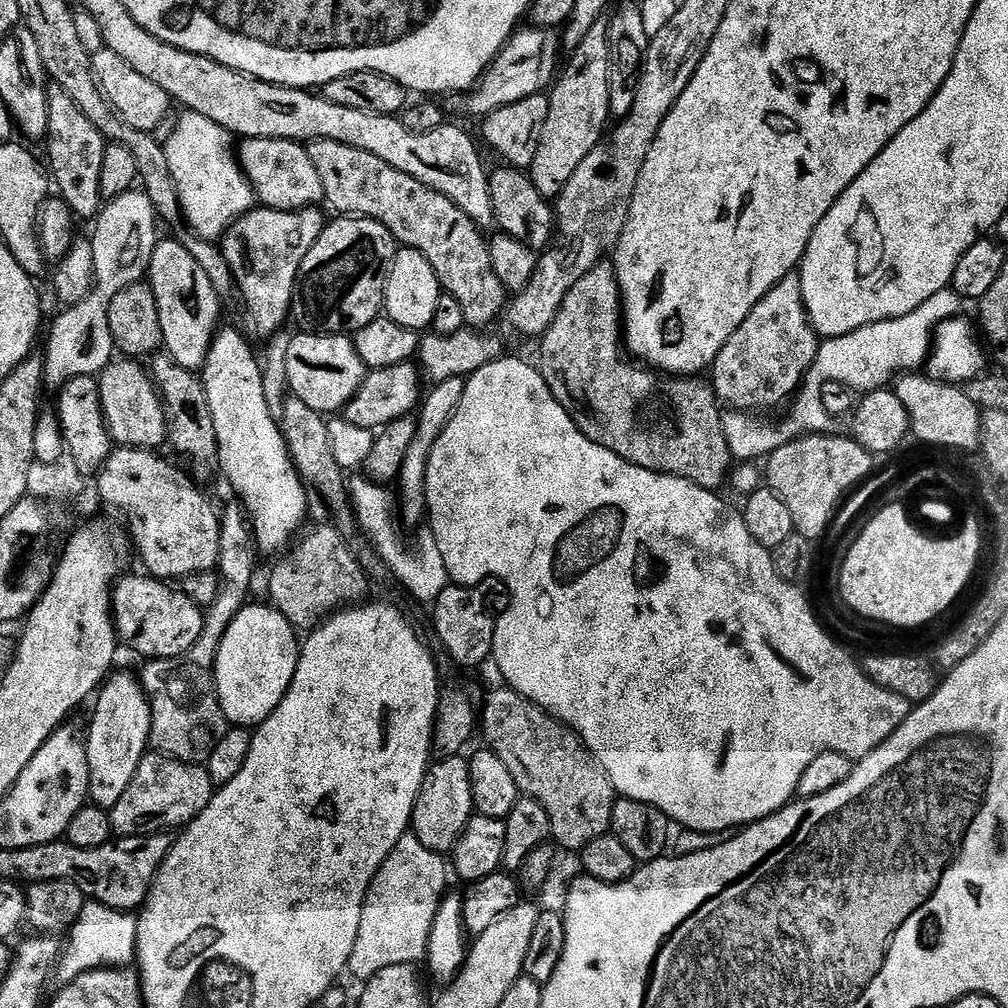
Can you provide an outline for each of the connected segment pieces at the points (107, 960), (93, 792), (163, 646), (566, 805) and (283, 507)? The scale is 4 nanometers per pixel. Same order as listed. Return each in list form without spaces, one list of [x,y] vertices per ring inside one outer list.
[[[85,901],[77,921],[69,929],[71,936],[61,951],[60,961],[54,973],[59,985],[69,984],[74,978],[92,969],[104,967],[125,967],[135,959],[137,944],[137,917],[96,901]]]
[[[119,670],[113,671],[104,681],[95,700],[96,709],[92,712],[88,732],[86,728],[90,766],[88,795],[91,803],[111,810],[118,798],[126,794],[126,786],[130,786],[142,758],[149,751],[152,738],[152,707],[139,679],[133,673],[131,676],[130,673]]]
[[[147,574],[121,575],[112,589],[112,618],[116,622],[116,635],[123,643],[125,640],[138,655],[144,656],[145,661],[175,660],[187,656],[188,651],[198,643],[205,632],[205,615],[205,609],[191,600],[179,587]]]
[[[500,686],[497,692],[492,692],[482,704],[482,732],[488,739],[487,747],[496,752],[506,762],[506,766],[516,779],[525,797],[539,801],[550,814],[552,823],[551,839],[561,849],[583,850],[588,843],[606,835],[612,827],[612,815],[618,799],[618,793],[612,780],[606,774],[605,767],[598,762],[597,756],[584,747],[583,740],[564,723],[557,720],[550,712],[538,707],[532,700],[527,700],[516,689]]]
[[[224,326],[217,331],[202,369],[202,383],[214,418],[218,465],[249,508],[257,549],[263,555],[265,552],[275,557],[283,553],[305,527],[309,489],[292,461],[292,451],[288,449],[288,440],[274,415],[274,408],[272,412],[268,405],[260,364],[238,329]]]

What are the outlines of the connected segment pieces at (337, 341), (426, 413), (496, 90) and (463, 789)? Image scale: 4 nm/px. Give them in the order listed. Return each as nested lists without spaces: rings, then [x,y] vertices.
[[[309,331],[303,335],[294,337],[284,352],[284,372],[292,387],[291,395],[319,412],[339,413],[356,397],[356,391],[362,386],[366,375],[364,362],[355,343],[347,335]]]
[[[463,376],[446,378],[435,385],[436,389],[434,389],[429,396],[427,393],[427,395],[423,397],[422,407],[419,409],[418,419],[416,421],[414,442],[410,445],[410,450],[406,453],[406,462],[402,462],[402,470],[398,477],[398,483],[400,483],[400,492],[398,488],[398,500],[402,505],[402,520],[405,525],[416,524],[420,519],[422,521],[425,519],[426,497],[424,494],[424,483],[426,482],[428,459],[432,453],[434,442],[438,442],[442,430],[450,422],[450,418],[462,398],[465,383],[466,380]]]
[[[521,27],[512,33],[512,37],[504,43],[504,49],[496,55],[496,61],[480,77],[478,87],[467,93],[468,108],[477,118],[488,116],[502,106],[522,102],[522,98],[541,95],[553,83],[558,67],[556,68],[556,48],[548,37],[551,35],[545,29],[527,27]]]
[[[460,754],[440,758],[429,767],[412,811],[411,831],[424,846],[441,854],[451,853],[456,847],[476,808],[476,799],[472,797],[472,766],[464,758]]]

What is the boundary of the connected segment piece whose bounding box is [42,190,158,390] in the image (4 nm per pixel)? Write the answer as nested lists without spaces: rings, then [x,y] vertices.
[[[133,190],[122,194],[118,198],[107,201],[101,207],[100,215],[94,221],[96,229],[90,233],[94,250],[92,288],[84,299],[63,309],[64,313],[53,322],[52,329],[48,332],[48,349],[42,352],[44,375],[49,389],[59,390],[63,388],[66,381],[79,376],[96,376],[103,372],[106,365],[112,363],[114,345],[108,321],[108,304],[114,298],[114,294],[119,294],[126,286],[141,283],[147,277],[150,258],[158,243],[156,224],[158,225],[158,217],[154,210],[154,202],[150,202],[148,193],[143,190]]]

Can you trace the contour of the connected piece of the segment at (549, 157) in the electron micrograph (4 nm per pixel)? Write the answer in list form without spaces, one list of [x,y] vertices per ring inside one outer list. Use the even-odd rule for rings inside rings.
[[[604,20],[594,22],[594,26],[590,26],[590,34],[586,34],[584,41],[571,55],[572,61],[569,62],[568,69],[565,72],[563,69],[551,85],[546,126],[542,126],[542,142],[538,142],[538,154],[534,154],[530,169],[534,186],[538,186],[545,198],[559,197],[566,182],[574,178],[574,170],[586,162],[586,154],[590,154],[605,139],[609,127],[612,110],[612,42],[609,25]]]

